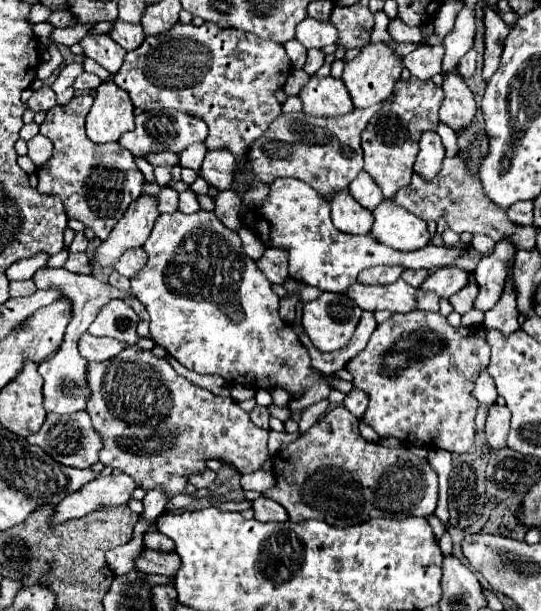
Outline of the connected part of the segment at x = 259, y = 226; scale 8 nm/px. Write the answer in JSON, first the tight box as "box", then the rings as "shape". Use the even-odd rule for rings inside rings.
{"box":[249,177,463,293],"shape":[[[281,177],[275,179],[271,183],[271,191],[267,195],[267,199],[259,205],[253,207],[253,223],[249,225],[249,229],[253,231],[253,235],[263,243],[263,245],[271,245],[277,249],[283,249],[289,253],[289,277],[295,281],[303,281],[307,285],[313,285],[321,291],[335,291],[335,293],[343,293],[347,291],[351,285],[355,285],[357,275],[373,265],[399,265],[403,269],[439,269],[439,267],[447,267],[453,265],[453,259],[457,259],[463,249],[453,249],[453,247],[435,247],[435,245],[427,245],[415,251],[397,251],[391,247],[385,247],[383,243],[377,243],[377,239],[373,239],[371,235],[349,235],[339,231],[329,215],[329,203],[313,189],[309,187],[305,181],[301,179],[291,179],[291,177]]]}

